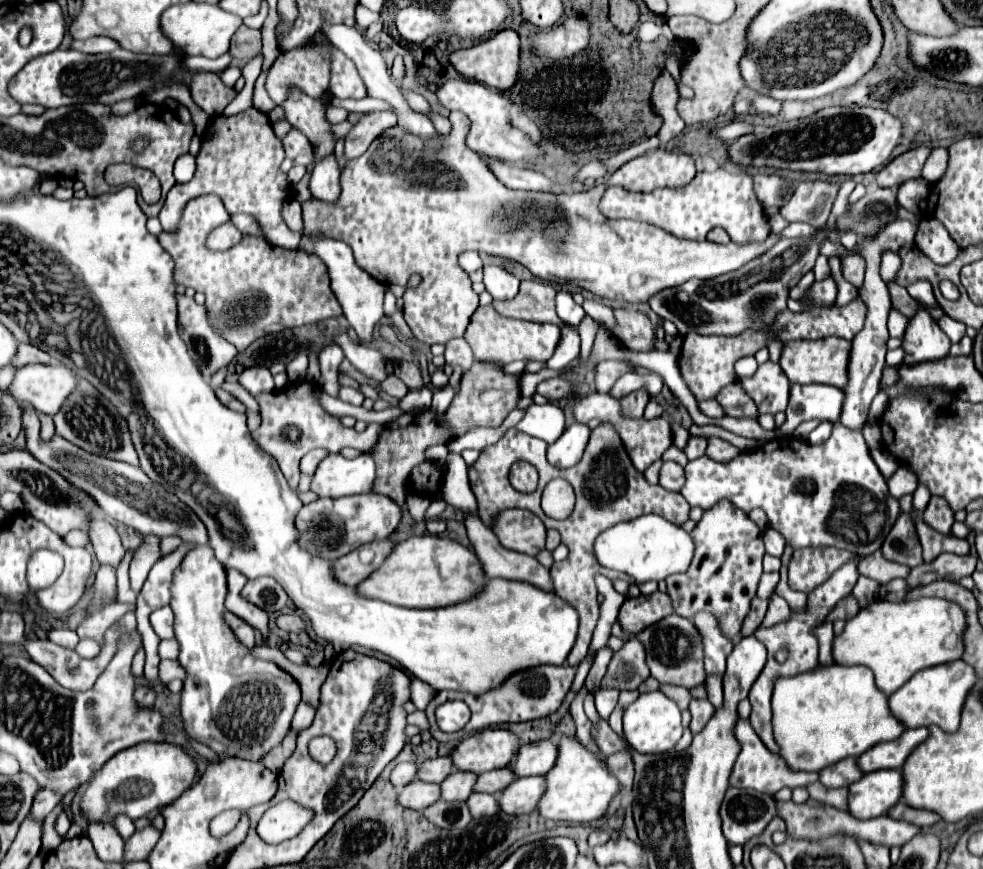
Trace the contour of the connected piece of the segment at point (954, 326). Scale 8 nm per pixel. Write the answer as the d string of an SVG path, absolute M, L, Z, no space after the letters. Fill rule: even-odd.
M946 314L938 320L938 324L940 324L940 328L948 334L948 338L950 338L952 342L958 342L958 340L966 334L966 324L956 322L956 320L952 320L952 318L946 316Z

